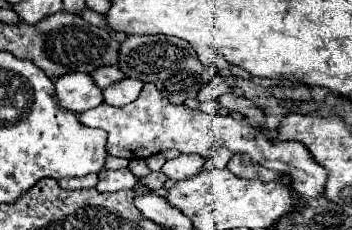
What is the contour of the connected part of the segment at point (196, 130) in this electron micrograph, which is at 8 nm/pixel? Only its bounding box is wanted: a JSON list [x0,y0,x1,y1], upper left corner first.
[79,84,327,198]

